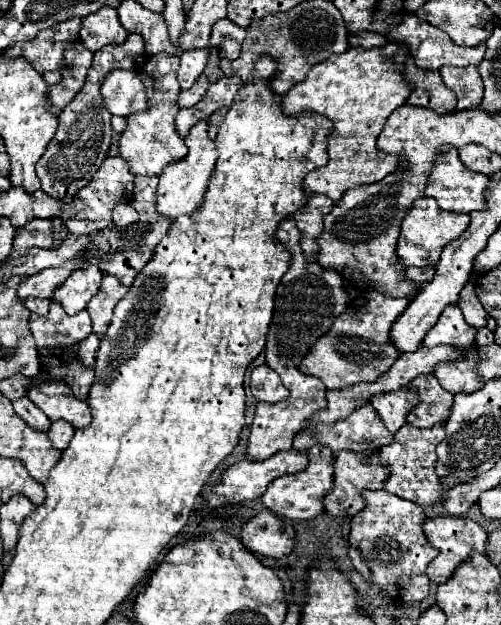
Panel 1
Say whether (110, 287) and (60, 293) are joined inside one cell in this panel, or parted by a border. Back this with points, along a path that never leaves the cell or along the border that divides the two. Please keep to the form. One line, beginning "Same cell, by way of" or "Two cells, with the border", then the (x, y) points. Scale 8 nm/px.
Two cells, with the border (86, 310), (89, 300), (91, 300), (91, 298), (93, 298), (93, 296), (95, 296), (95, 294), (97, 294), (97, 292), (99, 291), (104, 274)

